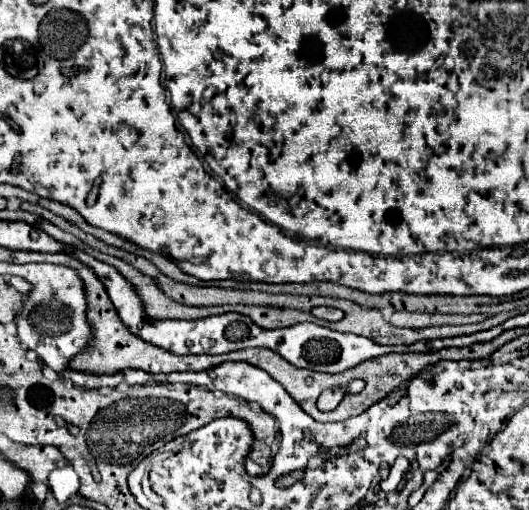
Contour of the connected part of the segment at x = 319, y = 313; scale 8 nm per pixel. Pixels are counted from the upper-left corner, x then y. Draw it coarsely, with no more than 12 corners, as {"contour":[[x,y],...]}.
{"contour":[[315,307],[311,313],[323,321],[341,321],[343,311]]}

